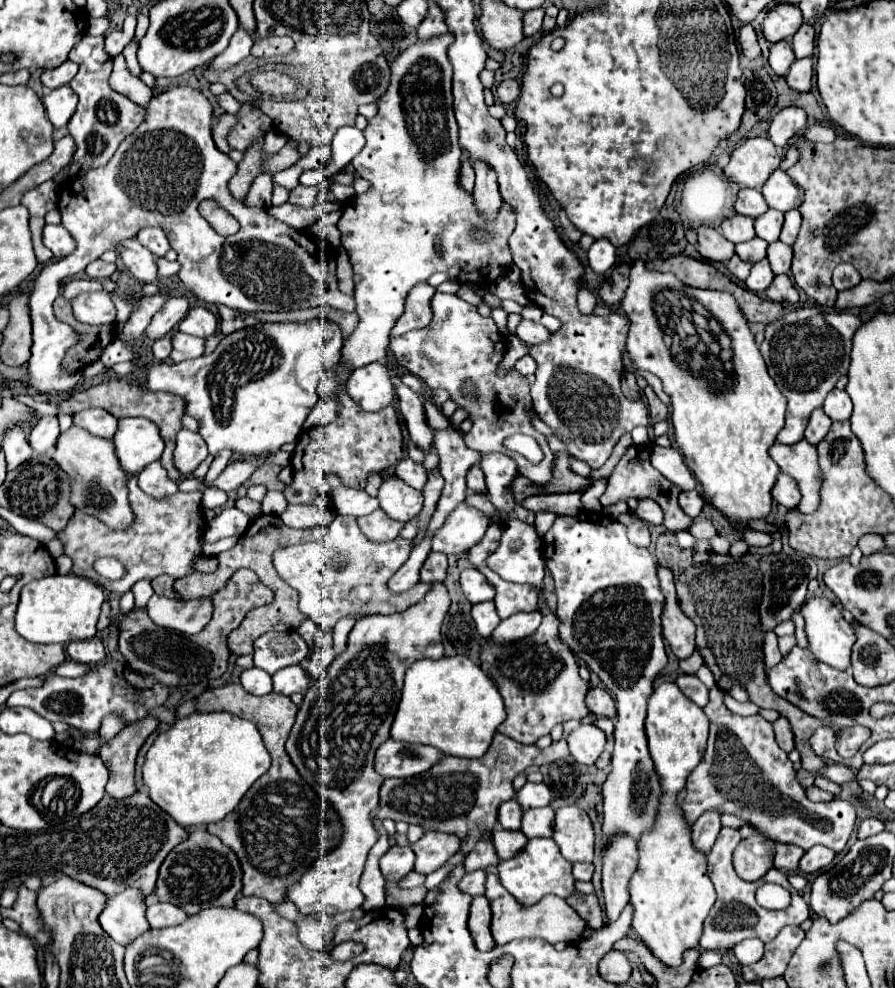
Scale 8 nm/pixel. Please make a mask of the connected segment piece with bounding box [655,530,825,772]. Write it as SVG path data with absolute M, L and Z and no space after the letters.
M665 530L657 538L655 554L659 566L665 566L675 574L681 610L697 624L697 652L703 656L705 664L713 672L717 686L721 690L729 690L735 684L745 686L751 700L759 708L773 708L789 720L795 734L795 748L801 754L801 764L807 766L809 772L817 772L821 766L825 766L825 762L821 762L821 758L817 758L817 754L809 750L809 734L821 722L817 722L817 718L809 718L809 714L797 710L797 706L789 706L789 702L785 702L783 698L777 698L767 680L763 662L763 630L757 612L763 586L759 560L753 554L733 558L731 554L713 552L709 554L707 564L699 568L693 560L695 552L679 548L675 532L669 530Z

